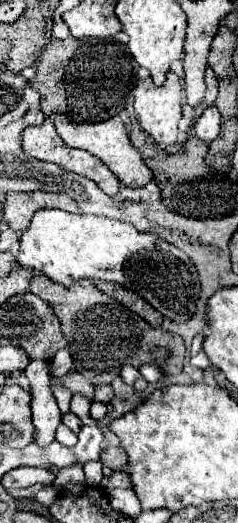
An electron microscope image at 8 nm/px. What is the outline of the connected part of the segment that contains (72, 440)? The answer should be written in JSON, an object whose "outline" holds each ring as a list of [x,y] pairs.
{"outline":[[[60,424],[58,430],[56,430],[56,442],[60,442],[66,448],[72,448],[72,446],[76,446],[78,438],[76,438],[76,434],[70,428],[66,428],[64,424]]]}

